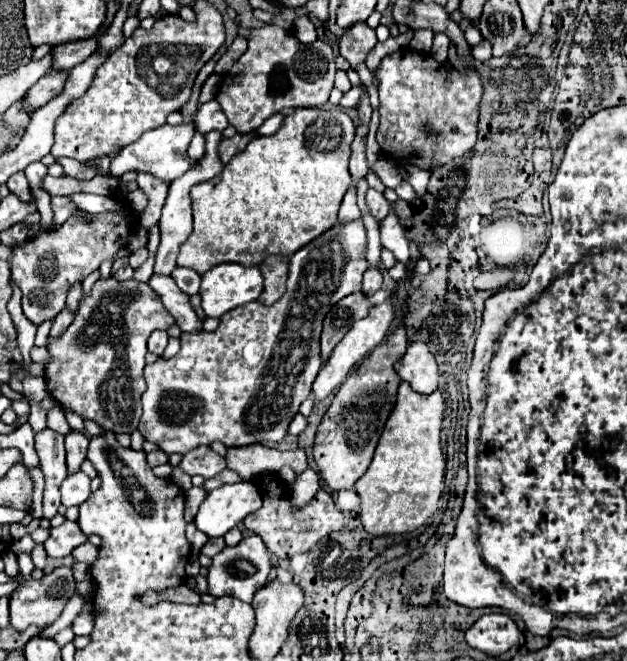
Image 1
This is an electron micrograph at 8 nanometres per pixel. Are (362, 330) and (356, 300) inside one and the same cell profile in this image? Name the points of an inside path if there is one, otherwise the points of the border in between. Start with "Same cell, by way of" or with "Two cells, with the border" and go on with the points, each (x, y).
Two cells, with the border (338, 344), (346, 335), (346, 332), (350, 330), (352, 324), (356, 323), (356, 320), (361, 320), (368, 315), (369, 307), (373, 303)

